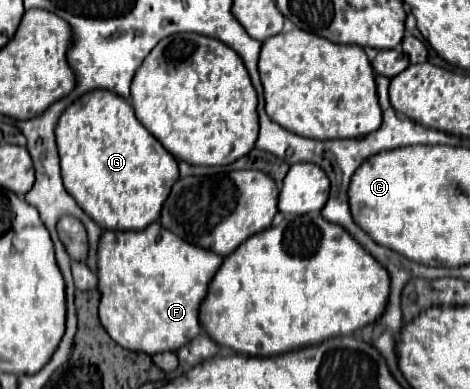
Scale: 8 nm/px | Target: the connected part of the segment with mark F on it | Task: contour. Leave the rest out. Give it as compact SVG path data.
M151 222L145 230L137 232L105 230L97 248L97 290L101 292L99 320L103 328L119 346L127 350L145 354L179 350L201 332L199 304L205 298L205 290L221 262L221 256L213 254L211 250L201 250L199 246L187 244L173 232L165 230L159 222Z

